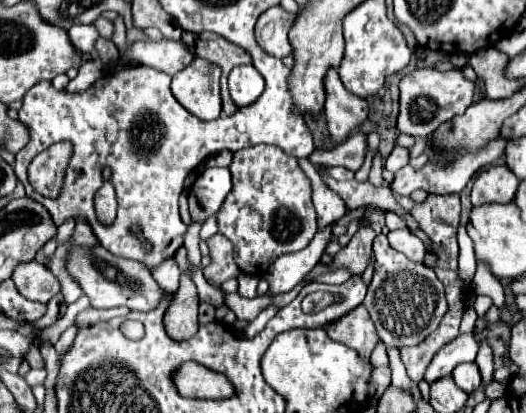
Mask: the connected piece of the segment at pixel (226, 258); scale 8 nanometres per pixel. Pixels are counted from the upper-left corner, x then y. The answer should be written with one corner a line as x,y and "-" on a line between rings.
216,233
214,237
210,237
208,247
210,247
212,262
203,268
206,279
214,279
216,283
224,283
226,279
240,275
240,269
234,263
234,257
232,257
232,243
224,235

